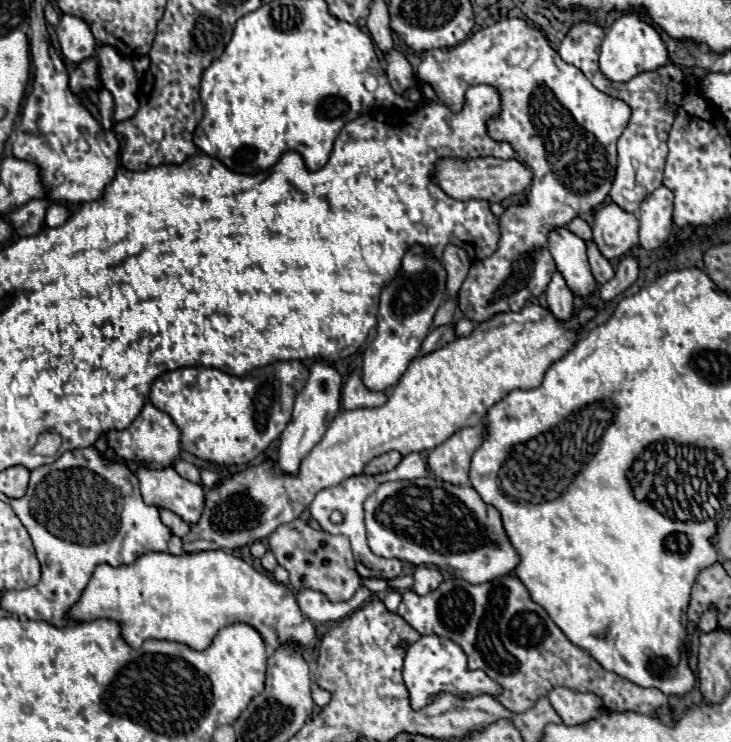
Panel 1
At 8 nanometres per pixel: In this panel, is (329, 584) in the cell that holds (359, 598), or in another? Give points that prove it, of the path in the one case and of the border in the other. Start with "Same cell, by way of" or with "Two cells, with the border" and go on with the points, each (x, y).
Two cells, with the border (295, 593), (299, 591), (304, 591), (305, 589), (309, 588), (325, 593), (325, 595), (332, 601), (349, 600), (362, 587)

